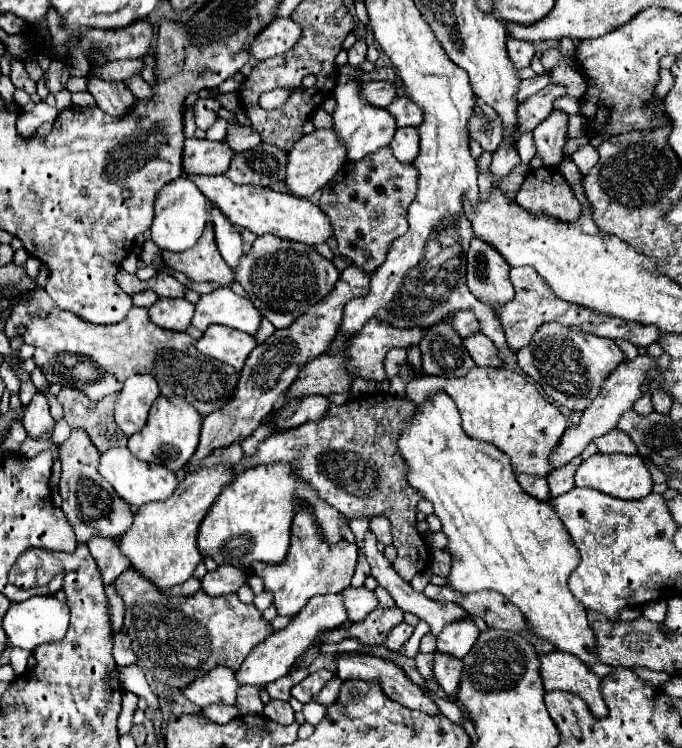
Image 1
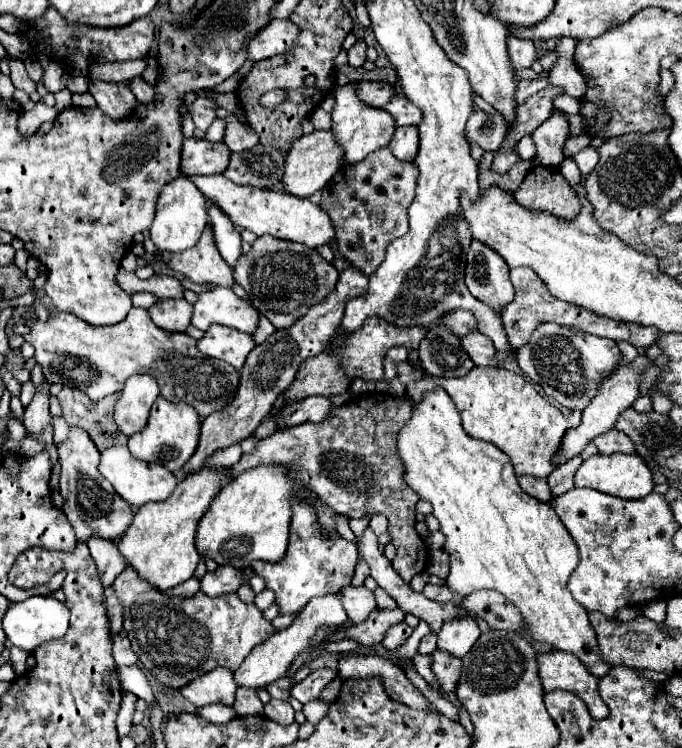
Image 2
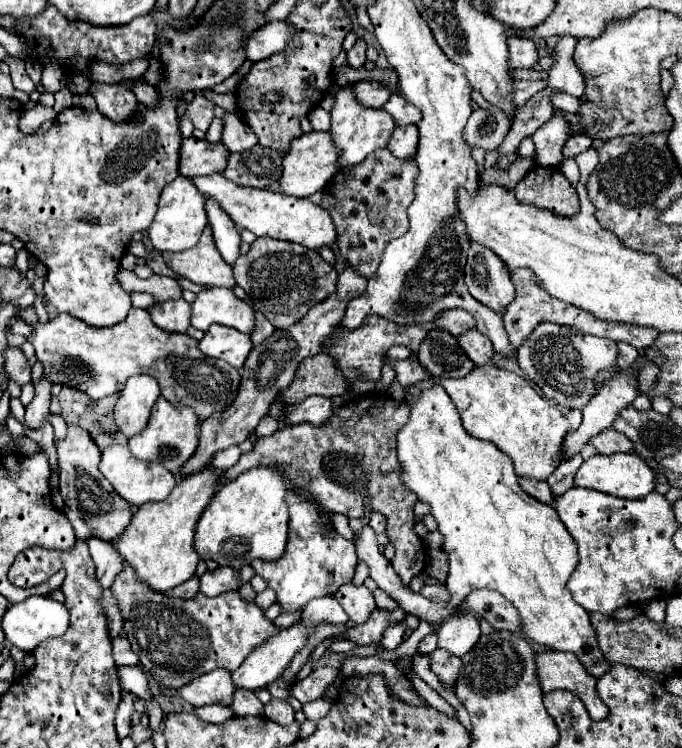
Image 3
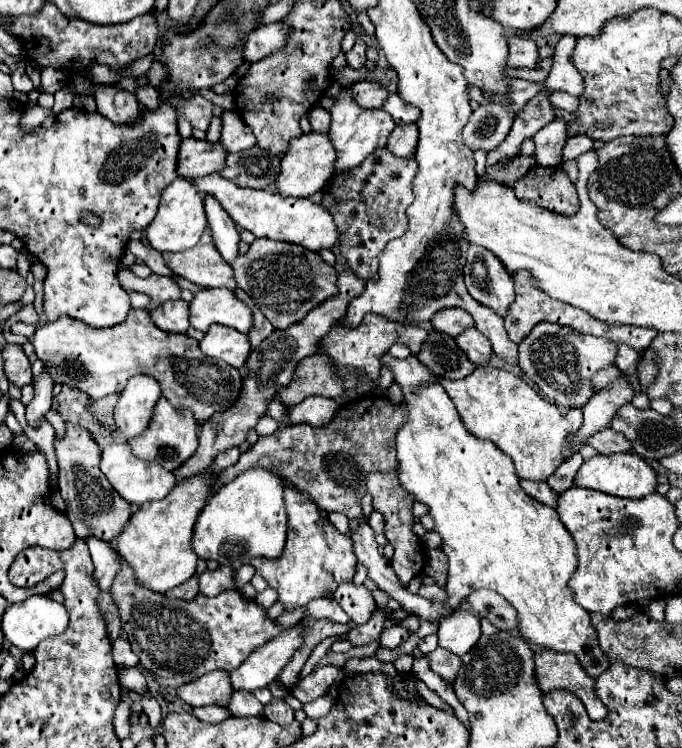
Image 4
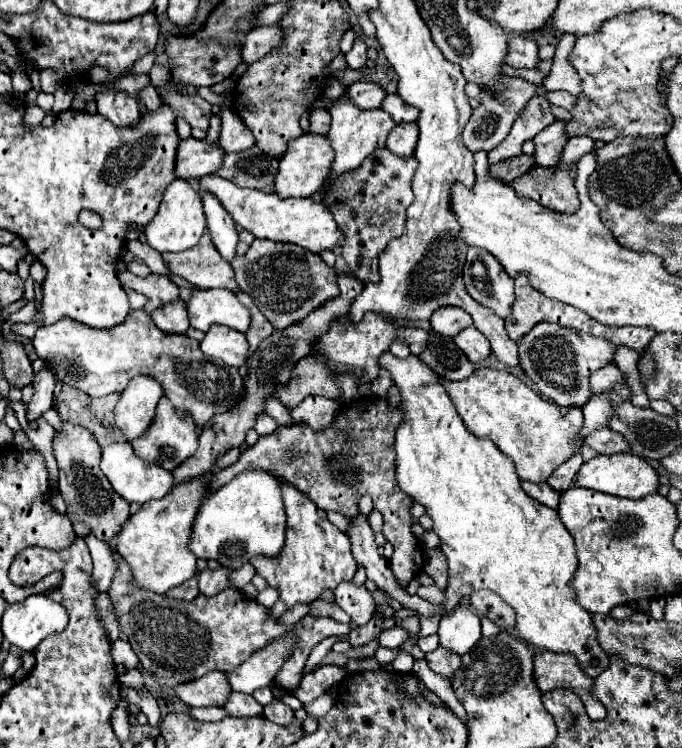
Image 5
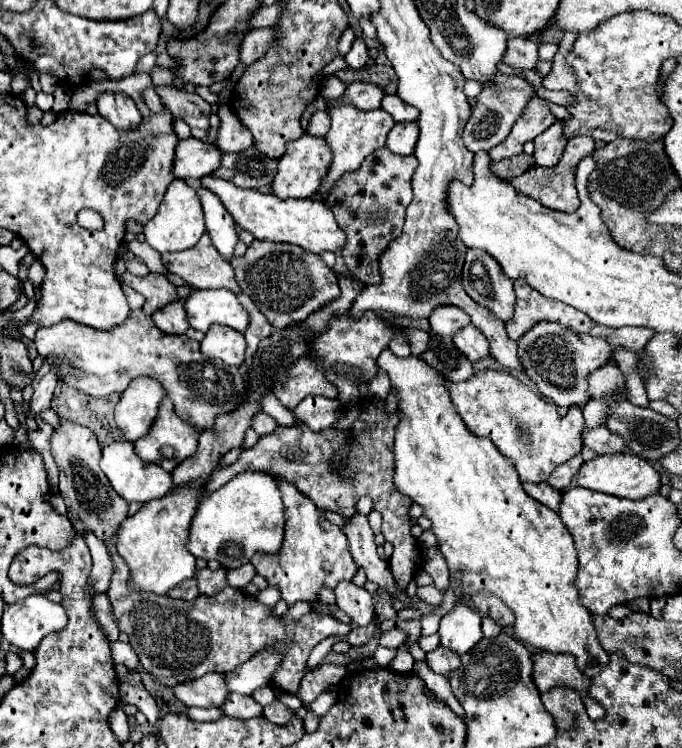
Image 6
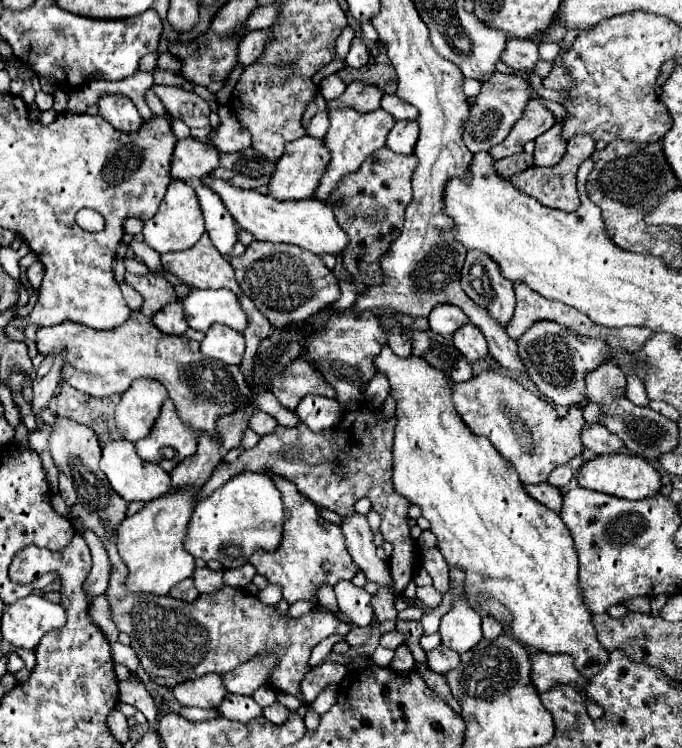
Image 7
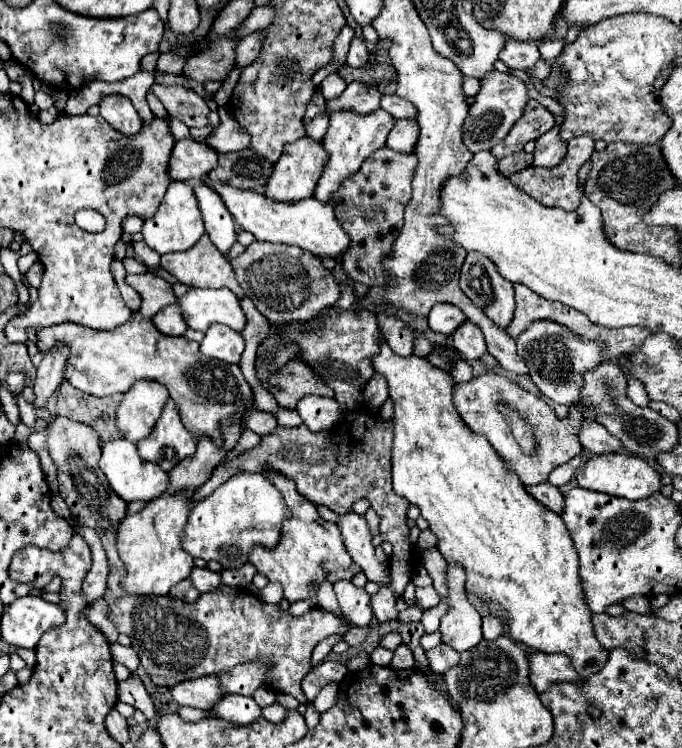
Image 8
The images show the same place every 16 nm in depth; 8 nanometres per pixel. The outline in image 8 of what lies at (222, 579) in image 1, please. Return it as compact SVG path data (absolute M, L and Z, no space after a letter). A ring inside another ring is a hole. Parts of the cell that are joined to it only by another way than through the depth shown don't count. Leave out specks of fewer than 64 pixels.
M194 568L190 580L198 588L198 592L214 592L222 586L222 572L212 572L208 568Z

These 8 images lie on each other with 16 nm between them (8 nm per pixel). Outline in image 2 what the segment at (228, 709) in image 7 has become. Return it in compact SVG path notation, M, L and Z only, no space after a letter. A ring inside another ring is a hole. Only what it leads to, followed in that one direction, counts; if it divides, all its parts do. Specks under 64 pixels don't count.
M238 688L234 708L238 716L248 716L248 714L262 714L264 704L258 698L258 688Z

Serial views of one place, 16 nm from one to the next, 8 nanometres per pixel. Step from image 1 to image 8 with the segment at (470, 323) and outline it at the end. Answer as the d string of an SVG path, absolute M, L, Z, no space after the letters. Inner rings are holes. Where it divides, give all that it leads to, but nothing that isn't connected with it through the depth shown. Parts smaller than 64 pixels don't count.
M436 304L432 308L432 312L428 314L428 324L434 332L444 334L444 336L452 336L456 332L458 326L462 326L464 322L468 322L468 318L464 316L464 312L452 304Z

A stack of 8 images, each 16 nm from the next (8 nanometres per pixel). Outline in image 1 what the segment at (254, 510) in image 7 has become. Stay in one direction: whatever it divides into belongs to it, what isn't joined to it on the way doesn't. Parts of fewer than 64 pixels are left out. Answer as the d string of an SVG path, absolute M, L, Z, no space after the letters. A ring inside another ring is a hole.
M272 462L248 468L246 472L238 474L238 478L220 494L200 524L198 550L202 556L212 558L216 564L246 568L250 568L254 562L280 564L288 554L292 516L298 504L314 510L316 522L322 528L324 540L328 544L338 544L344 540L340 528L342 524L348 524L348 518L342 512L336 512L336 508L330 504L324 504L316 490L294 474L292 464Z

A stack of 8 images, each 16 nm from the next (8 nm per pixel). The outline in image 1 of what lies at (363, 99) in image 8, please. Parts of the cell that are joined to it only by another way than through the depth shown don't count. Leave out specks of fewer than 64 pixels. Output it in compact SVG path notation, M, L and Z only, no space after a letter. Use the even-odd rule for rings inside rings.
M390 80L366 82L366 84L362 86L362 96L364 96L370 104L386 108L386 106L392 104L392 100L398 96L398 84L396 84L396 82L390 82Z

